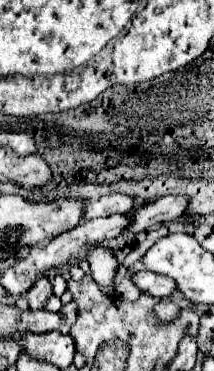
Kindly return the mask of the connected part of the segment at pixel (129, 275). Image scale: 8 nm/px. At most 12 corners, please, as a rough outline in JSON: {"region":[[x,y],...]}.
{"region":[[141,262],[123,268],[121,280],[113,288],[119,298],[137,300],[141,290],[133,274],[143,270]]}

